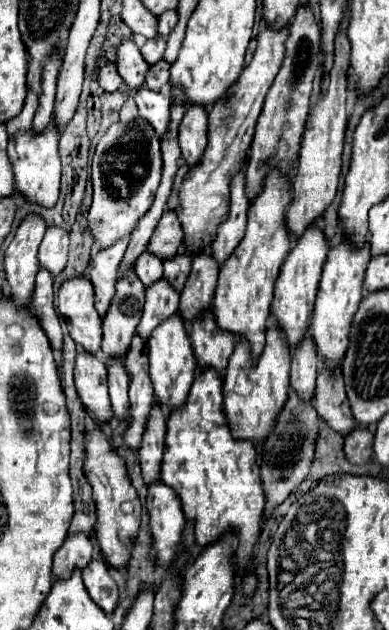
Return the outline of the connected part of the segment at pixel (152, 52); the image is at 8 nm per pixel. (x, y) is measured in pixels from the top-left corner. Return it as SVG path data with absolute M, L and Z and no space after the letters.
M158 36L154 40L146 40L146 44L140 48L140 52L148 64L156 64L158 60L162 60L164 48L166 48L166 42L164 42L164 38Z

